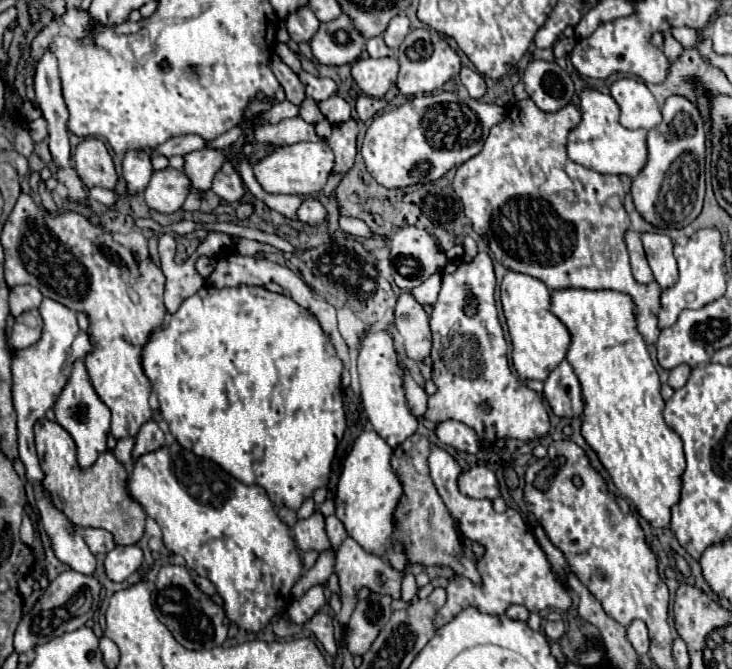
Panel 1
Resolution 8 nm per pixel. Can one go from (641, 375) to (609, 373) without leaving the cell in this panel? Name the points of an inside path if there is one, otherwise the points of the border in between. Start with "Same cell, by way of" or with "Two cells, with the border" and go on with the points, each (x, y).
Same cell, by way of (628, 387), (619, 379)

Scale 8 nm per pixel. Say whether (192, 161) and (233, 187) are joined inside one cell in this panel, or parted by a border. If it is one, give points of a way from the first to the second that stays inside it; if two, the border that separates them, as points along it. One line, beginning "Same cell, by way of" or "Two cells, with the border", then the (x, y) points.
Two cells, with the border (210, 189), (212, 187), (212, 182), (215, 178), (215, 175), (217, 174), (217, 171), (219, 171), (219, 169), (223, 167), (227, 159), (231, 159)

